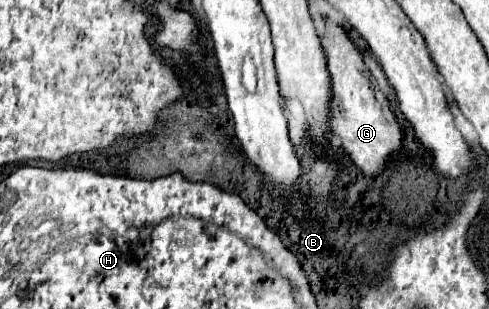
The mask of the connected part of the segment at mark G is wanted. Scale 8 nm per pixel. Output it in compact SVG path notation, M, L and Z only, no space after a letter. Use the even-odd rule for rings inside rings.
M326 20L326 34L322 46L328 56L328 70L332 76L332 132L340 138L342 150L354 166L370 180L378 178L392 154L402 150L402 126L394 116L390 102L378 88L376 78L366 68L360 50L350 42L346 32L334 22Z

